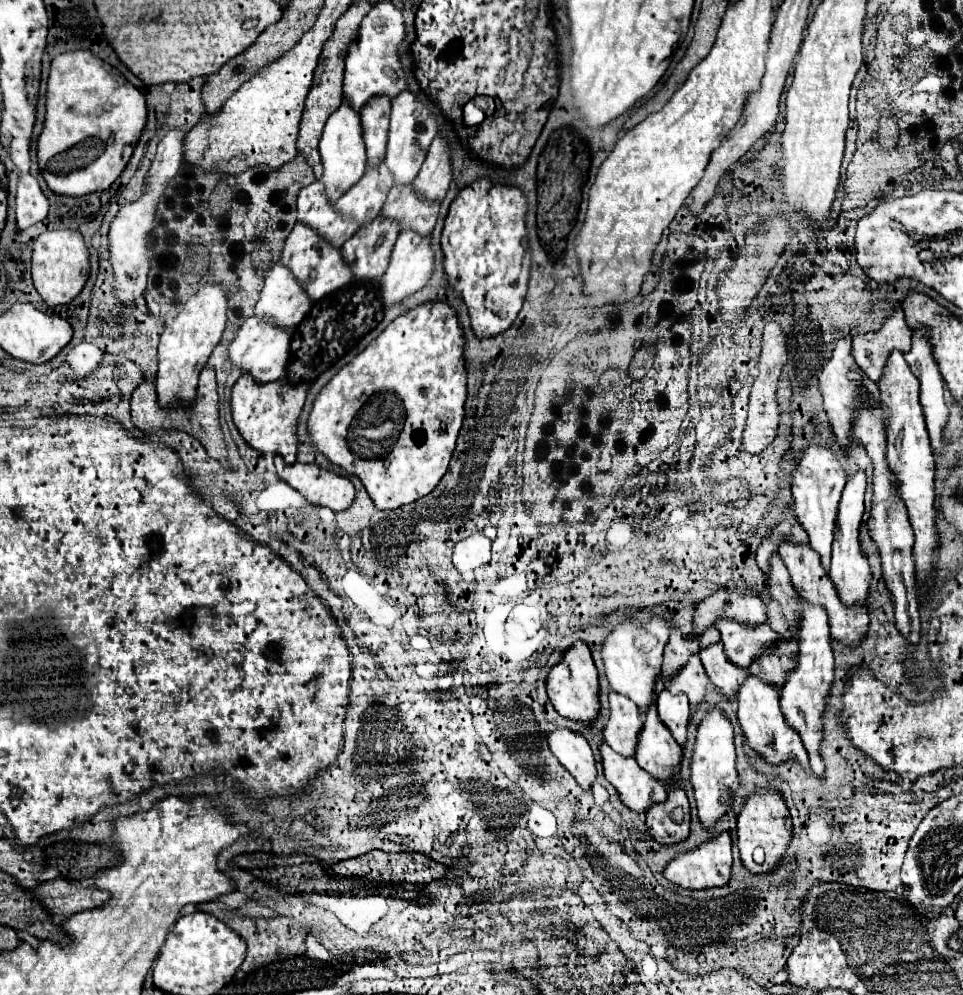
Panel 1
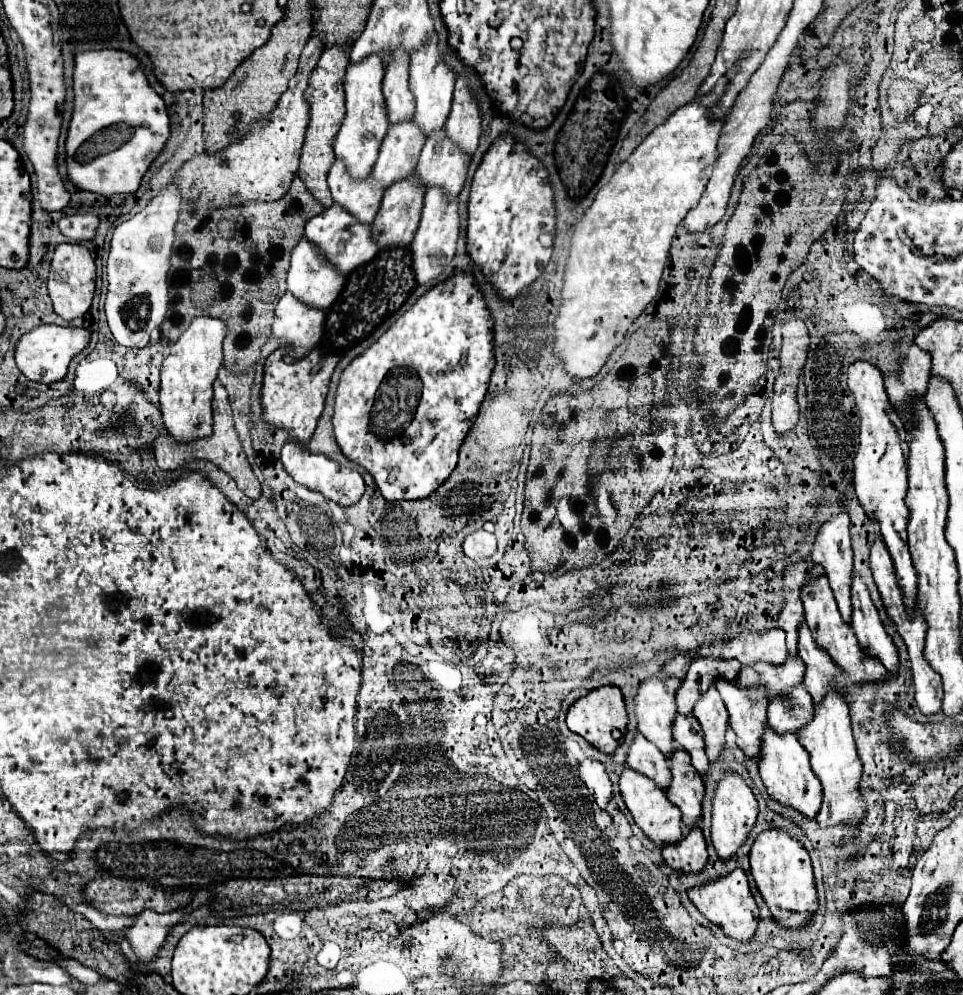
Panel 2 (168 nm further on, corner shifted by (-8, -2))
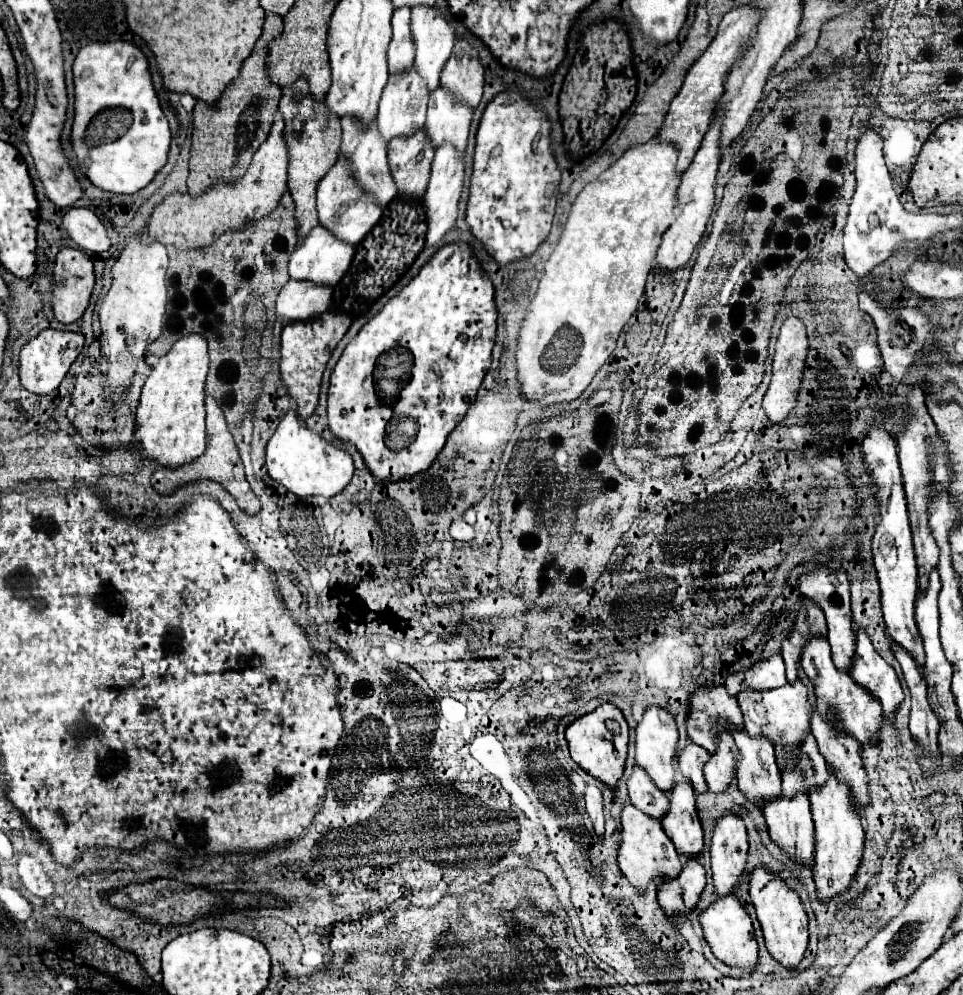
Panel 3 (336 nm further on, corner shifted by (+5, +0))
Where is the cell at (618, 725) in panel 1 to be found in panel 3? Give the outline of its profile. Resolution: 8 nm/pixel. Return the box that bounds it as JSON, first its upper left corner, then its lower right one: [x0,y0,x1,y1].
[628,768,670,820]

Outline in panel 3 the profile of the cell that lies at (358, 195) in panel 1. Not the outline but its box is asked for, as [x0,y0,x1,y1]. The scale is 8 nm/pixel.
[378,64,428,142]

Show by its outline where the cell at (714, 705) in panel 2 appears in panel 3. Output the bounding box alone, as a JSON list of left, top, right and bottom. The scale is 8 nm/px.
[704,730,738,792]

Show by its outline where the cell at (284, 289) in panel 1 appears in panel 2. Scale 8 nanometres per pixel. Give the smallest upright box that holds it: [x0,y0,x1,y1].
[287,238,345,310]

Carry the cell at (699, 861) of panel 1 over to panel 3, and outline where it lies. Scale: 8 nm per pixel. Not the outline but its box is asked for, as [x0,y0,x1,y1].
[700,896,758,972]

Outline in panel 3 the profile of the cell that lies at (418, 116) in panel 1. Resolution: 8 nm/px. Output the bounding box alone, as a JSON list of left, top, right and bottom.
[412,4,456,92]

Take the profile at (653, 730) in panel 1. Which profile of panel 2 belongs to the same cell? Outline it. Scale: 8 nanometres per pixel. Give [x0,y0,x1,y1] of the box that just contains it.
[665,748,705,828]

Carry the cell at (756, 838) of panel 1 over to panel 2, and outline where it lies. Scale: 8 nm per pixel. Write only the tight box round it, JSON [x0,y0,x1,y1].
[749,828,817,926]

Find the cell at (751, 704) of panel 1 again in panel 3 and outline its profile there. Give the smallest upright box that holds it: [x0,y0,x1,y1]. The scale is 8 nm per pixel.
[762,794,814,870]

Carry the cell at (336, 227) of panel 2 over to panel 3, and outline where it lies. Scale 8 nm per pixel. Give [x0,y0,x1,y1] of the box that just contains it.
[318,162,382,244]

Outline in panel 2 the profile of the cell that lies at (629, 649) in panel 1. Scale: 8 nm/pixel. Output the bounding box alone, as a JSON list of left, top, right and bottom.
[633,670,681,756]

